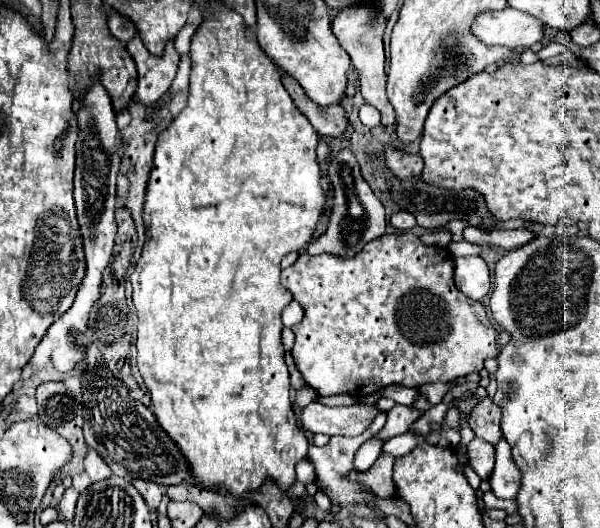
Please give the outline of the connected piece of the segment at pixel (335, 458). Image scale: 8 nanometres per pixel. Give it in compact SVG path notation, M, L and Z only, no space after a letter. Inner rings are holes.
M377 414L375 420L371 422L371 426L369 426L363 434L359 434L359 436L355 436L355 438L331 436L331 438L329 438L329 444L325 444L323 448L309 446L309 462L315 466L317 478L323 482L323 488L327 488L327 492L329 492L331 496L335 496L341 504L369 504L369 500L365 500L365 496L359 494L359 490L363 490L365 486L359 486L359 484L355 484L355 482L349 482L349 480L347 480L347 474L349 474L351 470L355 470L355 466L353 466L353 456L355 456L357 448L359 448L363 442L367 442L369 438L373 438L373 436L383 428L383 424L385 424L385 414Z

